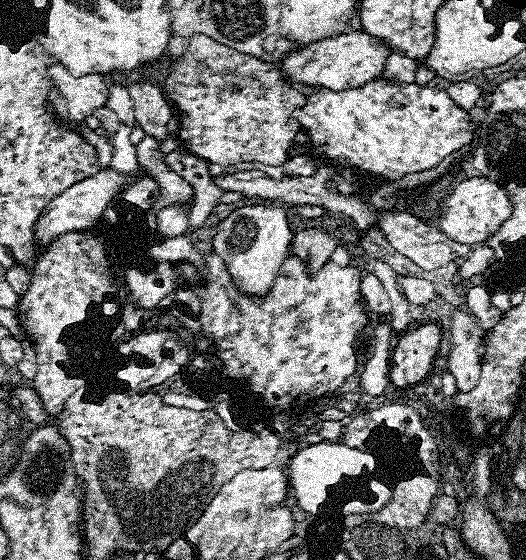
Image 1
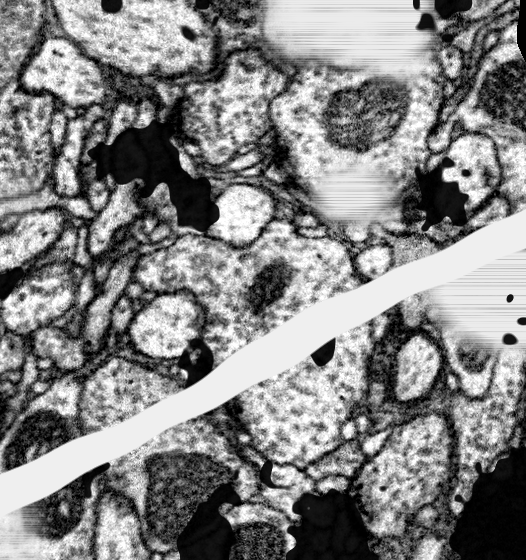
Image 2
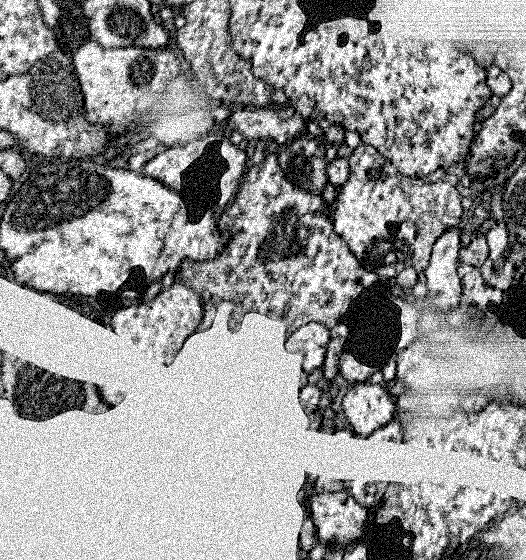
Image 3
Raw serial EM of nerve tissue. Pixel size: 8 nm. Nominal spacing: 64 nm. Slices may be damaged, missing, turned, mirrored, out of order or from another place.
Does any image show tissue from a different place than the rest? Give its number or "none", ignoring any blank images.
3

